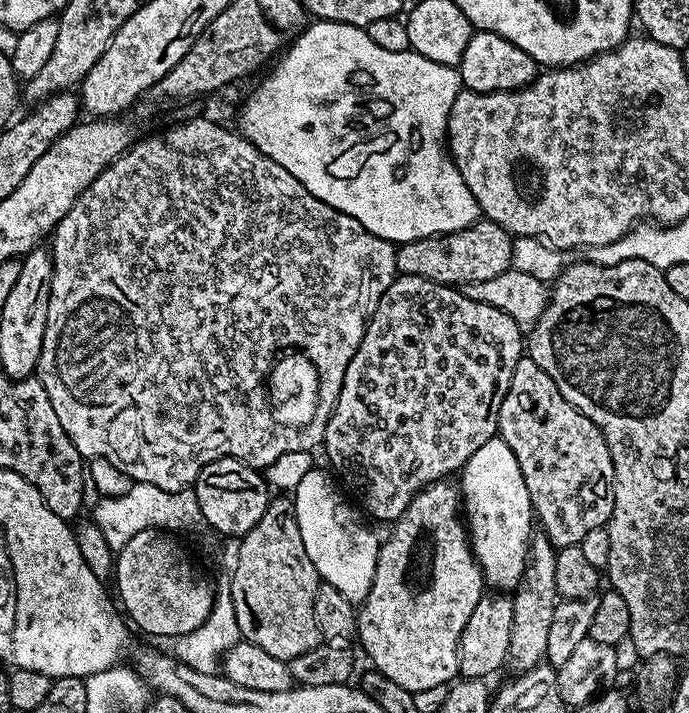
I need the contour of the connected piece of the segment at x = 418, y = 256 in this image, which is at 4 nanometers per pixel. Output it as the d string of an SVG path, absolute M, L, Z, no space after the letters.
M481 218L457 232L418 238L414 242L399 245L396 249L396 270L402 276L417 276L449 286L486 282L486 278L498 278L498 274L512 267L513 239L512 233L502 226Z

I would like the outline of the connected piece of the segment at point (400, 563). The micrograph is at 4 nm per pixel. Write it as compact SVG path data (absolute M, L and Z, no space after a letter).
M451 479L438 480L435 484L430 484L422 489L413 498L410 506L406 506L406 510L394 521L390 540L385 544L381 544L380 553L378 554L378 566L374 570L374 582L370 586L370 594L358 608L355 635L358 639L360 638L360 644L364 647L365 654L372 659L371 667L375 671L386 674L386 678L391 678L393 682L398 682L398 686L406 686L406 690L417 692L418 690L427 690L430 686L451 685L457 679L460 670L458 666L458 650L460 649L462 630L466 630L466 621L470 619L470 613L474 610L474 606L478 606L480 597L485 595L485 592L484 573L481 572L480 563L476 561L476 556L472 552L466 520L462 515L460 489Z

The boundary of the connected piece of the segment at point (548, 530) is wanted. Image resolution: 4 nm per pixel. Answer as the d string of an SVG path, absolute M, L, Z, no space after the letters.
M526 354L521 355L516 364L506 398L500 407L498 436L506 442L506 446L510 446L510 450L514 450L522 478L526 478L526 490L530 490L535 519L557 550L580 544L590 530L607 525L614 506L614 462L610 458L606 438L599 426L586 418L586 414L562 398L562 390L558 390L550 374L546 374L546 370L542 370Z

